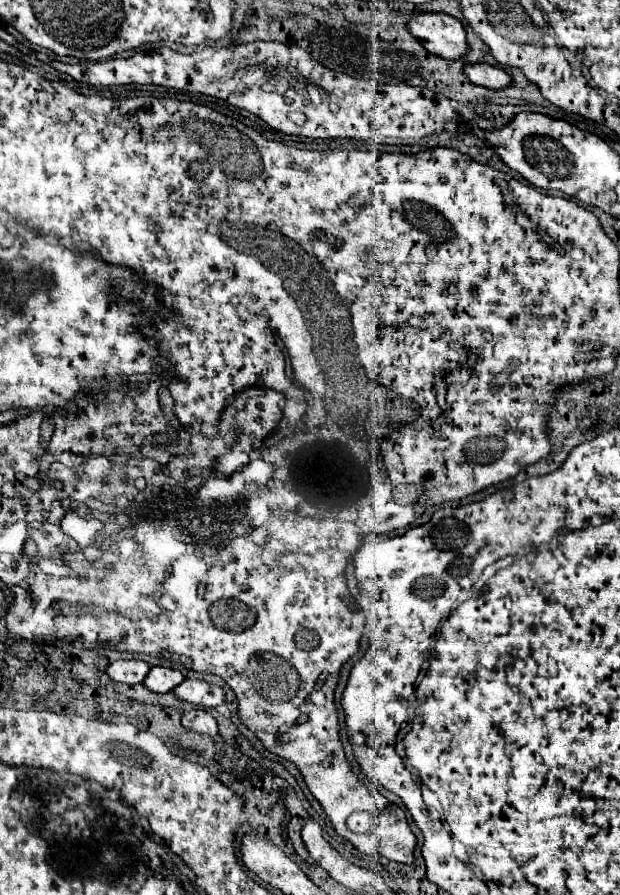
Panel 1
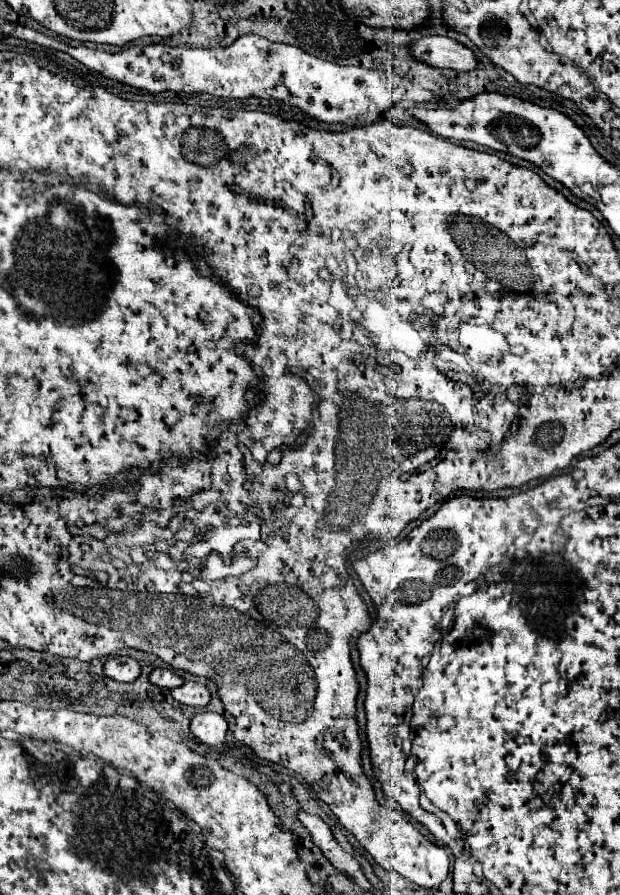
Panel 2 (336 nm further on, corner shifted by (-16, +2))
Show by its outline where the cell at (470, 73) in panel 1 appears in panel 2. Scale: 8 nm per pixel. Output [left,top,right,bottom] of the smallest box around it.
[410,36,478,72]

